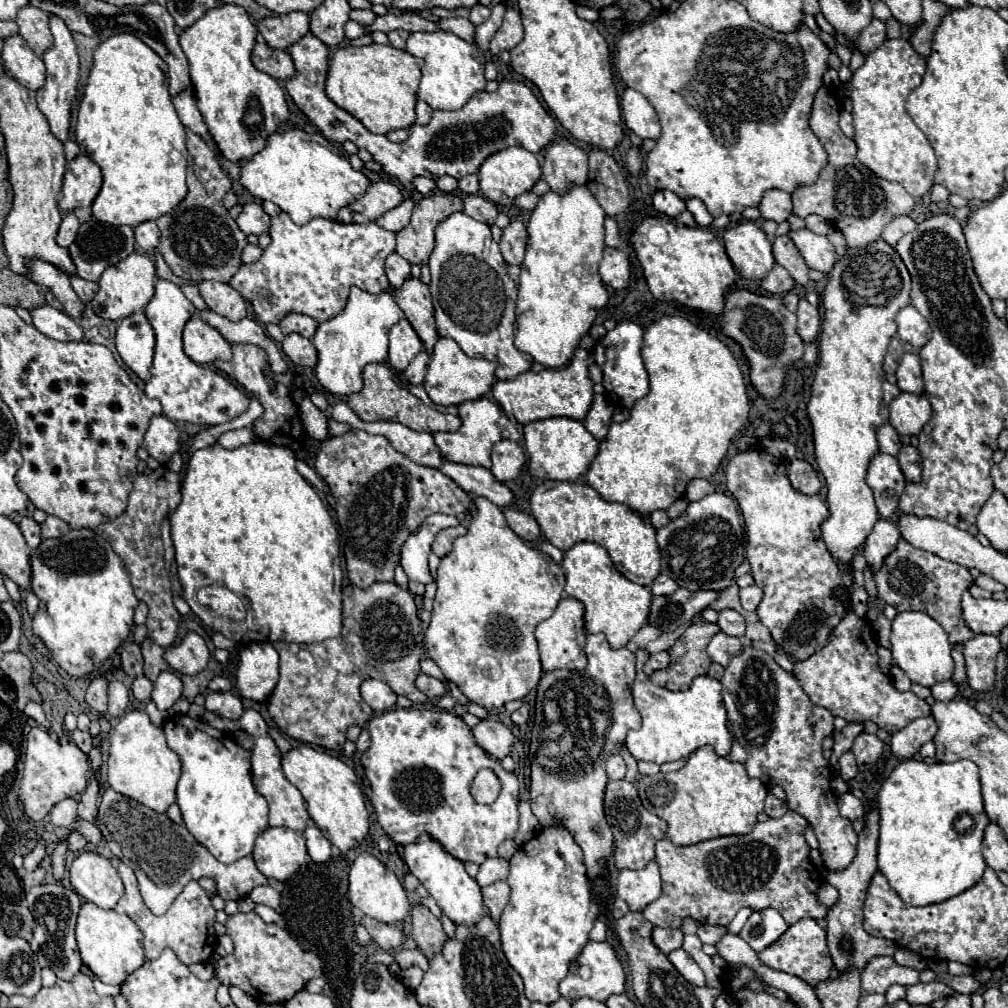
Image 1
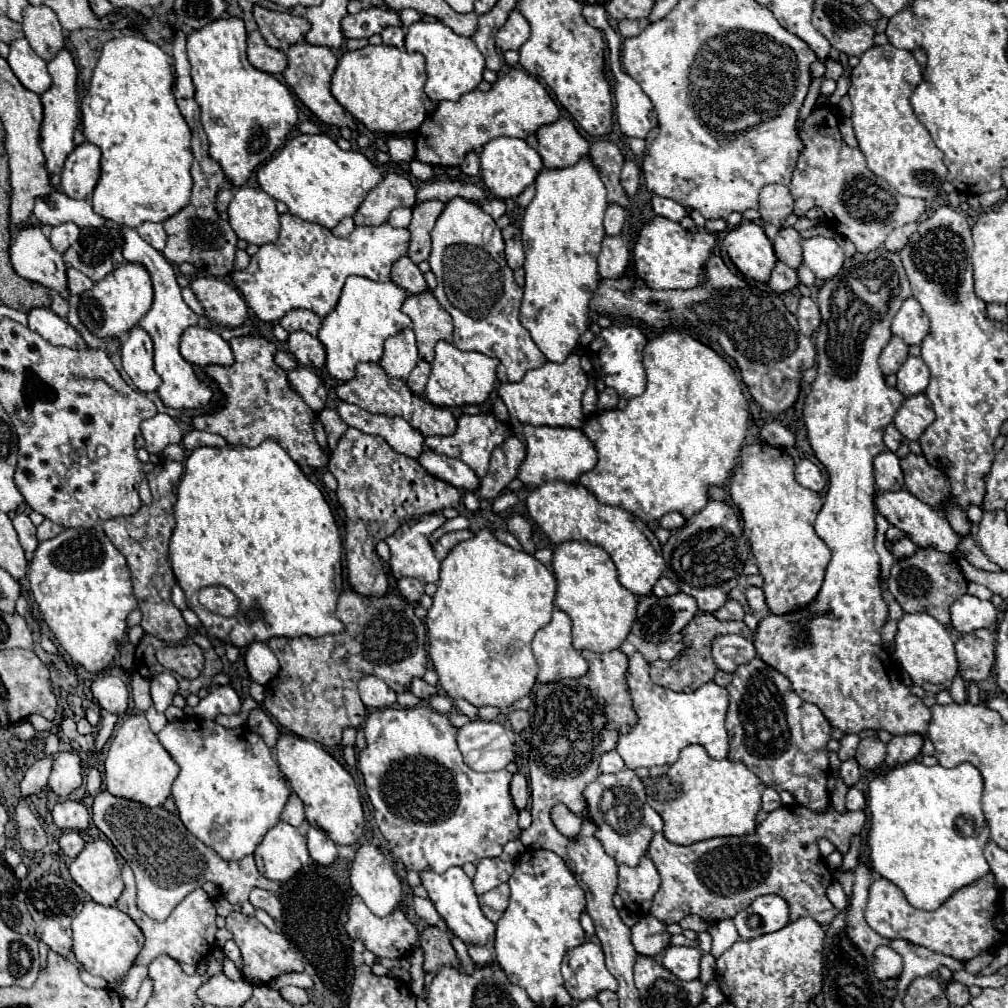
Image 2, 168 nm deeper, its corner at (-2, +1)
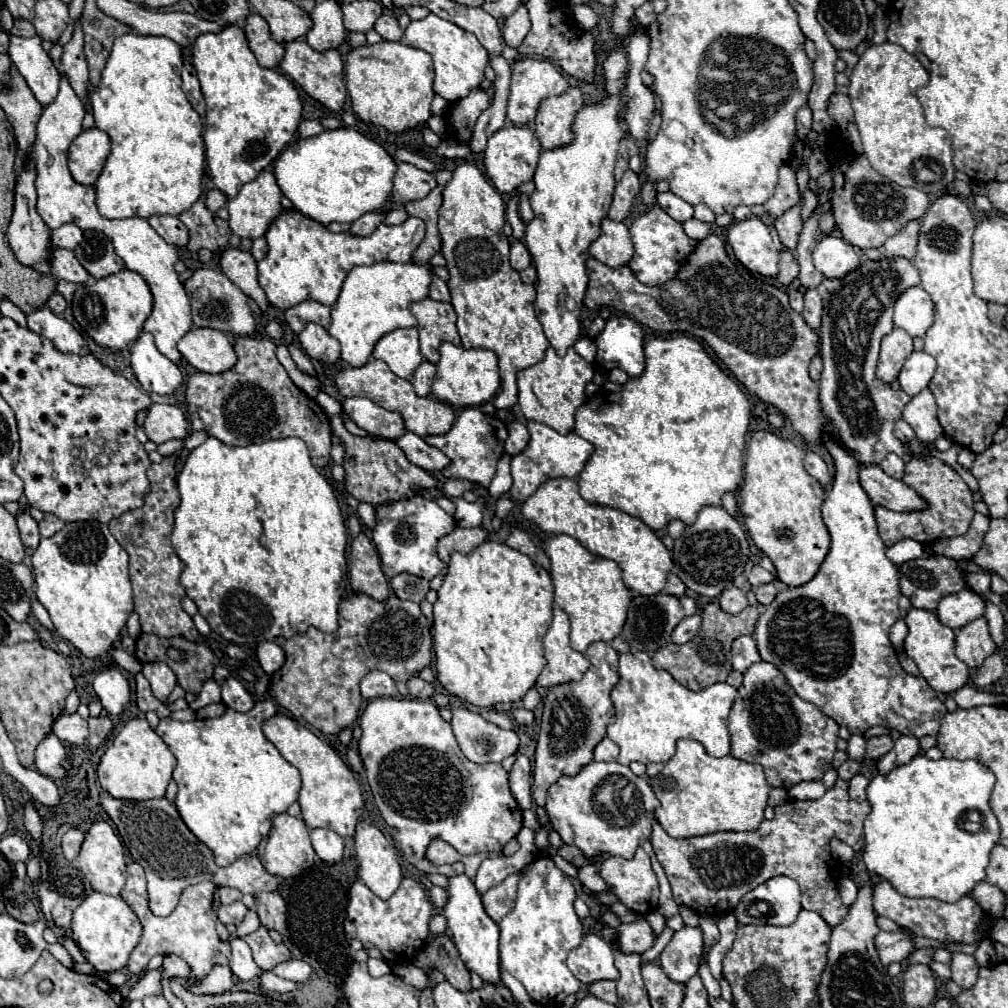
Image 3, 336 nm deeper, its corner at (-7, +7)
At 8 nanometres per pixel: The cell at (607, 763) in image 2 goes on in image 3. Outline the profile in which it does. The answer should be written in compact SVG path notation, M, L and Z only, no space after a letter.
M603 738L595 748L595 762L613 762L619 758L619 746L609 738Z

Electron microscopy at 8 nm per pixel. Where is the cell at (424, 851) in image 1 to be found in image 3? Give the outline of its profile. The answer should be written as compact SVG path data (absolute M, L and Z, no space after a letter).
M467 874L451 876L447 884L447 904L443 908L443 916L447 918L447 928L451 930L453 942L465 962L465 966L471 972L477 972L485 982L491 982L497 986L503 998L513 1000L511 992L503 986L499 978L499 926L495 920L491 920L481 904L481 896L473 884L473 880Z

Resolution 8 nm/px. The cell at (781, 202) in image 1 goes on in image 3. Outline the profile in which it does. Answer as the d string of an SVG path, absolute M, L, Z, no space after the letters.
M789 166L779 168L779 184L775 188L775 194L763 204L765 210L773 216L779 218L783 212L787 212L791 206L799 204L799 188L795 180L795 172Z

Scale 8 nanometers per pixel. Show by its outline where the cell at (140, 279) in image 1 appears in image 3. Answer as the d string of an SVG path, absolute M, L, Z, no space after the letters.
M127 268L111 274L107 278L99 278L91 284L83 284L77 288L73 298L73 316L81 324L81 328L99 344L109 350L123 350L131 342L139 338L143 332L143 324L153 310L153 294L141 274L135 274Z

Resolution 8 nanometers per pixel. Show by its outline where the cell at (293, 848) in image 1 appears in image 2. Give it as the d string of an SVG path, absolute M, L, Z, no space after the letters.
M282 820L266 832L254 853L259 872L276 882L290 880L304 864L310 862L306 838L298 828Z

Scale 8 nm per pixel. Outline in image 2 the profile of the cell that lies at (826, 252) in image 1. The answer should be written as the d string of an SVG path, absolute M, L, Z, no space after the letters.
M808 238L802 242L804 264L816 274L818 280L834 278L844 266L844 250L832 238Z

